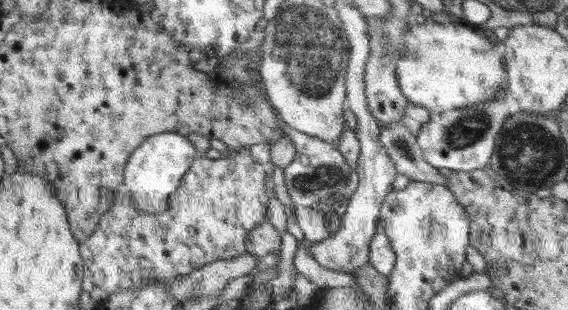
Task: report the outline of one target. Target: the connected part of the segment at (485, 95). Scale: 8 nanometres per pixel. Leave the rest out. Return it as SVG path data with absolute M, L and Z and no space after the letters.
M416 19L410 23L404 38L403 56L396 68L398 87L410 103L421 105L432 114L491 101L506 81L499 46L458 20L438 23Z

